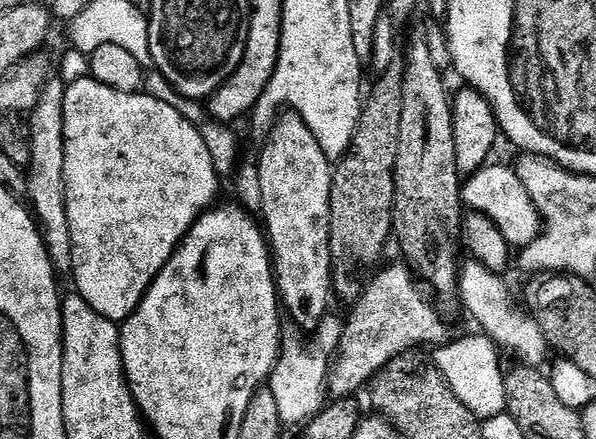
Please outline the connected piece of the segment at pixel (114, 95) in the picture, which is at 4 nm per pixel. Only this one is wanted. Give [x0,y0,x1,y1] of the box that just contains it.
[63,78,220,322]

